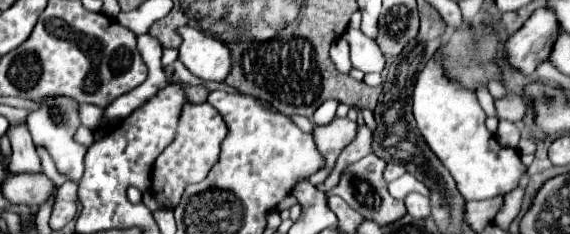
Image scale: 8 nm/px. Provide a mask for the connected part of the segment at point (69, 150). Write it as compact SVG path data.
M55 97L43 103L43 107L39 111L29 113L27 117L27 127L29 133L33 135L33 143L35 145L43 145L47 147L49 155L55 161L55 167L61 175L65 175L71 183L79 183L83 177L83 157L85 157L85 149L79 143L73 141L73 133L79 127L79 115L77 115L77 103L69 101L67 97Z

